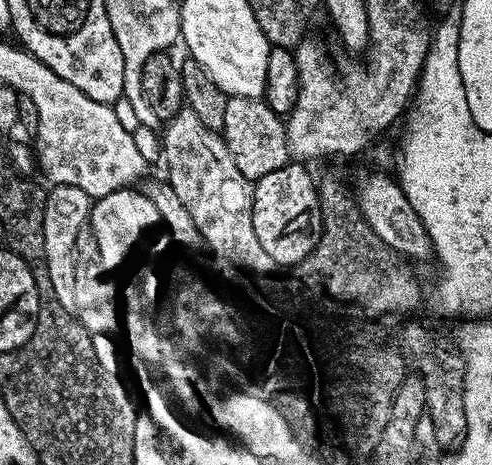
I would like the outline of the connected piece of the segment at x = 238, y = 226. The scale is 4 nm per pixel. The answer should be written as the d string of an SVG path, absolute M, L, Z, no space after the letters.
M184 106L162 129L161 156L167 159L165 179L189 210L209 256L227 256L231 264L243 264L243 252L259 252L261 242L255 244L257 230L253 230L252 181L237 170L237 162L233 162L227 143L216 129L205 126L191 108Z

